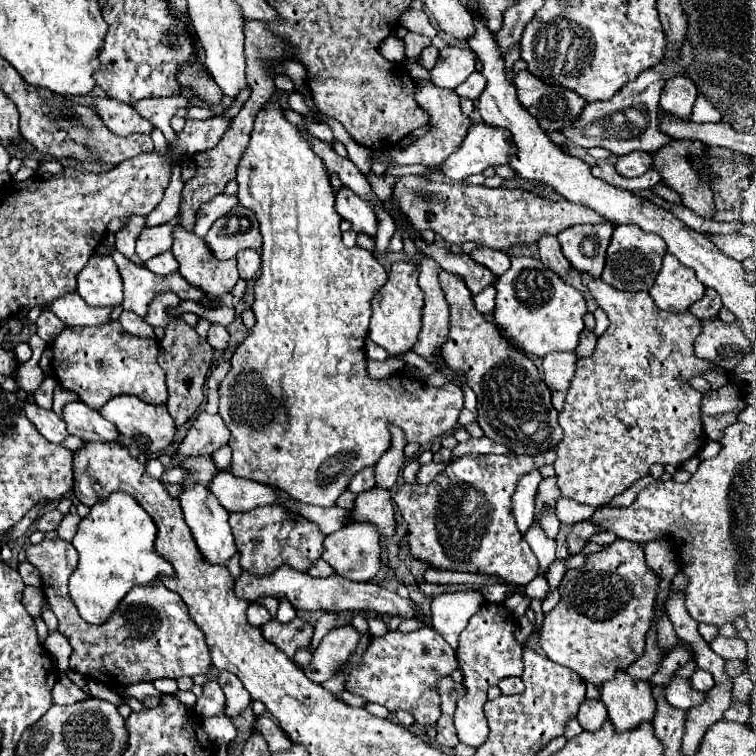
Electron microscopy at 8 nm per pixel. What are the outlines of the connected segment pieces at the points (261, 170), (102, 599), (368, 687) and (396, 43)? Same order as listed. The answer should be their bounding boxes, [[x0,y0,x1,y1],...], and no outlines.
[[218,92,462,506],[70,492,172,624],[346,626,456,726],[378,36,404,62]]

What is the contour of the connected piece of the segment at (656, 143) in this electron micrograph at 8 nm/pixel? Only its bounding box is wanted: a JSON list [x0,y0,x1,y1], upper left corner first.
[560,64,672,154]

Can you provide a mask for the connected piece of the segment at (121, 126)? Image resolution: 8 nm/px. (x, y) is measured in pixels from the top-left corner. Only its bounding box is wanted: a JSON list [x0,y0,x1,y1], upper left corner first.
[96,98,154,136]

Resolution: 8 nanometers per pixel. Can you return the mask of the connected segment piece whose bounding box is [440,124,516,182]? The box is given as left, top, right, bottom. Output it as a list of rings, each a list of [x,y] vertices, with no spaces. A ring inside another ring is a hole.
[[[476,124],[468,130],[460,148],[444,160],[442,174],[452,182],[462,182],[470,174],[482,174],[490,166],[508,164],[508,156],[516,152],[510,134],[502,128]]]

